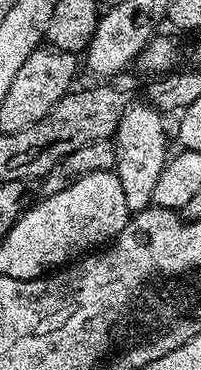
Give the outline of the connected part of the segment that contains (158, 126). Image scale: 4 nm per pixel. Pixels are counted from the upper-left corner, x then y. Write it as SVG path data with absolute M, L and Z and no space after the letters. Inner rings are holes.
M148 104L128 105L123 113L122 119L141 120L138 128L118 127L113 138L118 150L117 165L115 173L123 187L127 206L132 213L145 210L152 205L152 192L157 186L157 180L165 173L166 164L169 160L167 154L167 142L165 140L164 117Z

